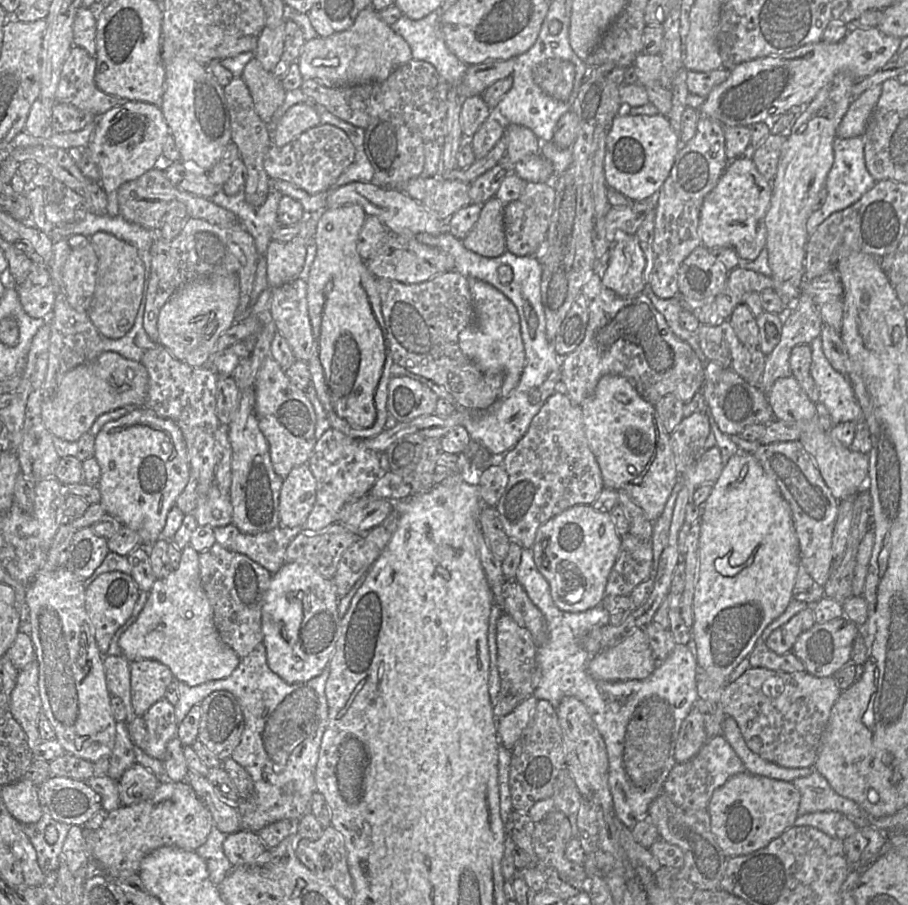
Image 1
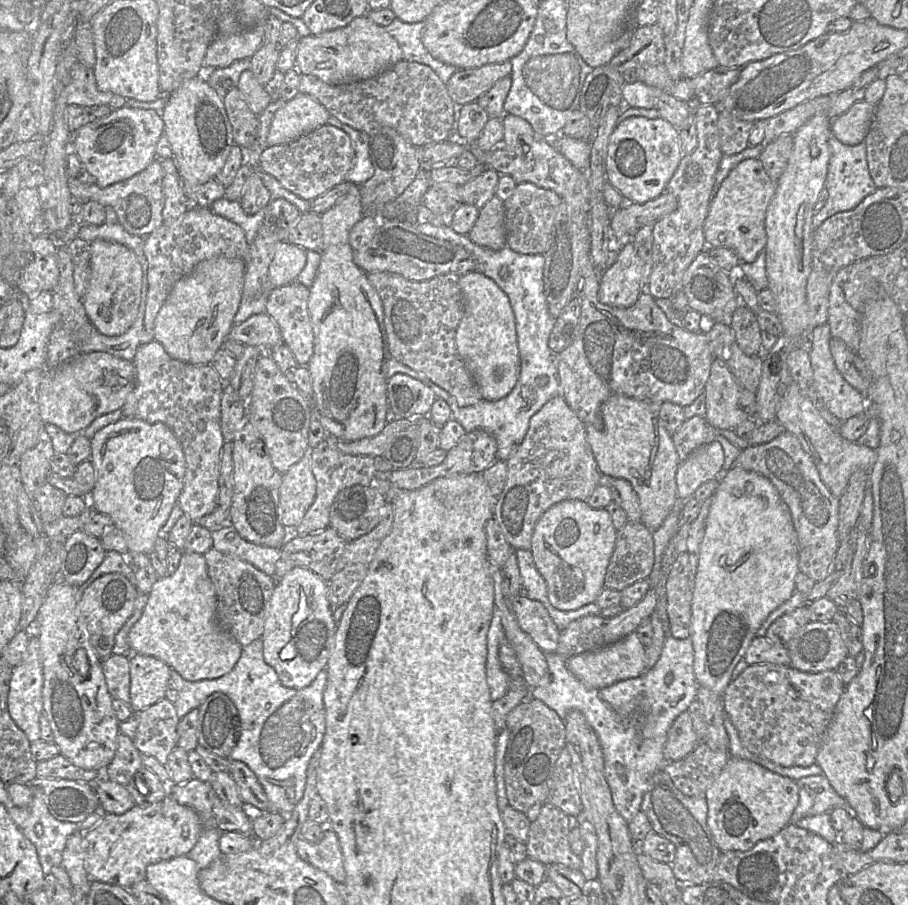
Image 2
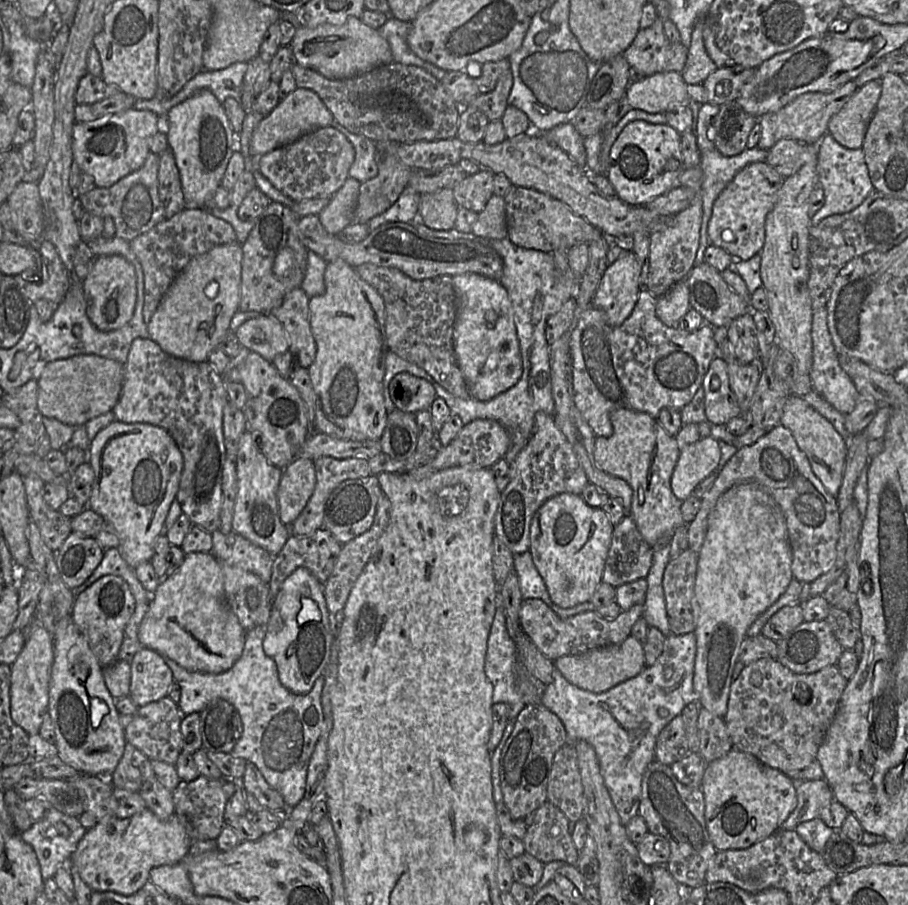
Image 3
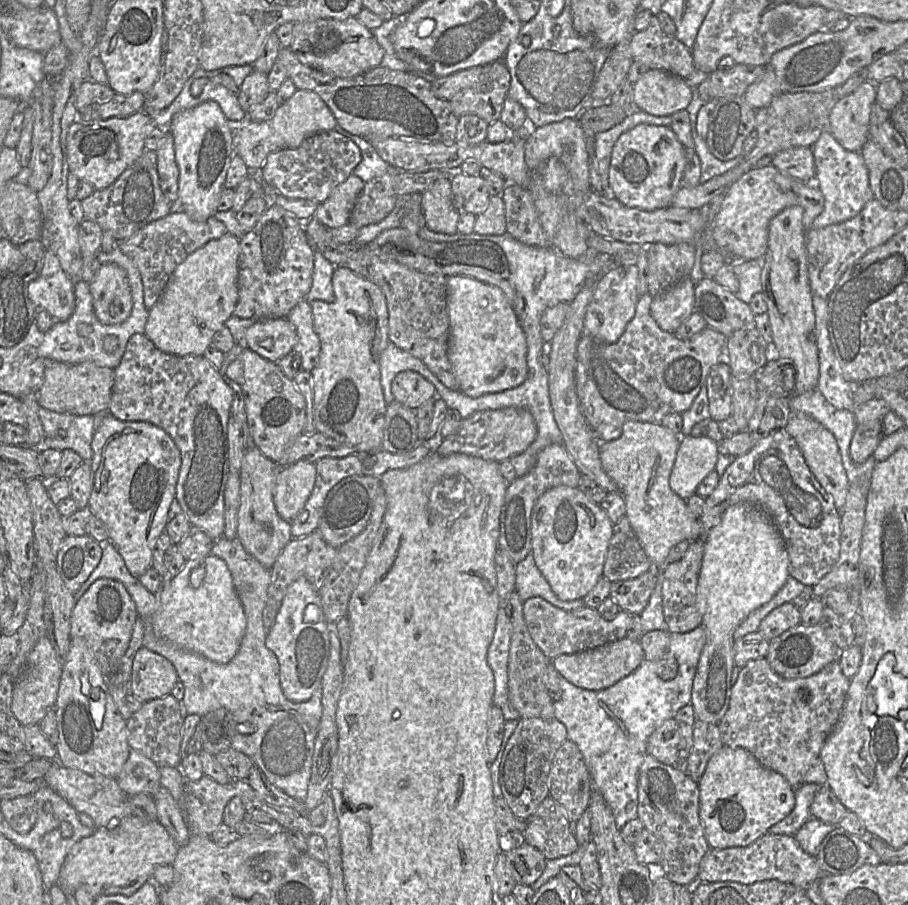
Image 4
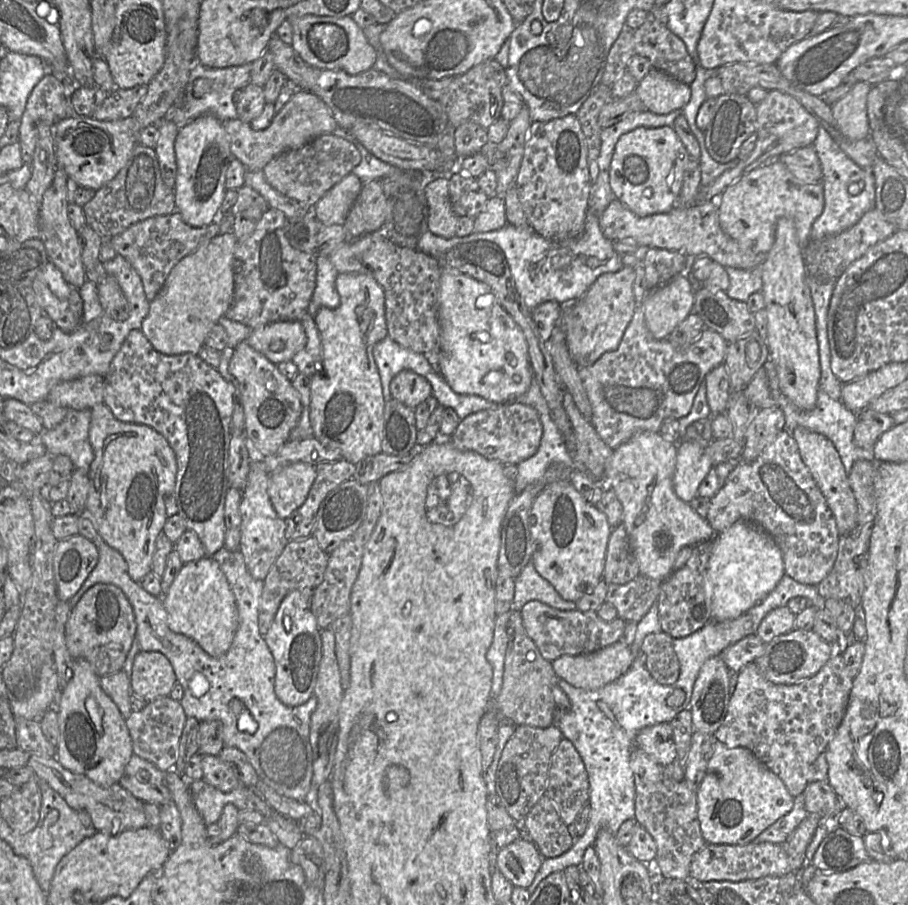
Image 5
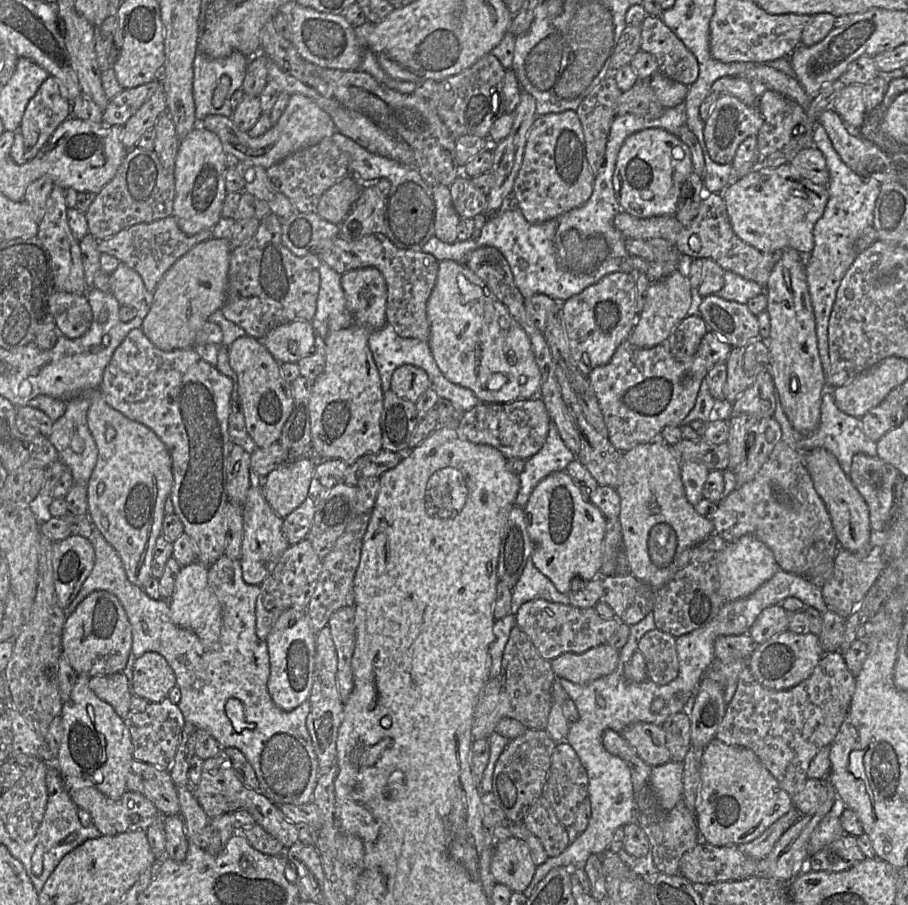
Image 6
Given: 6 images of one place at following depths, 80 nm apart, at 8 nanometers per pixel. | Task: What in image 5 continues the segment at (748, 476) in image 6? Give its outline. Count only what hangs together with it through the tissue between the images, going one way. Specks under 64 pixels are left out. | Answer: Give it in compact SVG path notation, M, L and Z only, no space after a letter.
M778 406L760 409L746 431L743 452L738 461L754 461L784 429L785 416Z

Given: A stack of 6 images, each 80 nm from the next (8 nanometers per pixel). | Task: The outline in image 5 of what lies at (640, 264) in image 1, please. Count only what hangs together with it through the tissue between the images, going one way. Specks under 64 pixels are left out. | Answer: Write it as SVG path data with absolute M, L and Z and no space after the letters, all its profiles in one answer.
M624 266L622 269L620 269L617 272L608 272L603 275L601 275L595 282L594 284L587 290L587 292L584 294L582 298L577 300L574 303L570 304L569 309L565 308L563 309L563 328L564 332L566 334L566 343L568 350L570 352L570 355L572 359L574 360L575 364L580 367L586 367L586 366L591 366L593 365L604 353L614 351L619 347L619 344L623 338L623 335L630 324L633 315L635 313L636 307L637 307L637 302L635 299L634 295L634 282L635 282L635 277L636 277L636 271L633 267L628 267Z

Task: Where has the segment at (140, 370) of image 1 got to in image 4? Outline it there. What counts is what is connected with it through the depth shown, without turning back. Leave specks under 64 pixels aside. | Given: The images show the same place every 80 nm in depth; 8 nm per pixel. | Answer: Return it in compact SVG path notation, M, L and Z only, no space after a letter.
M46 360L45 365L43 383L37 391L37 402L40 407L78 416L103 414L108 411L114 369L101 367L90 361L68 364Z

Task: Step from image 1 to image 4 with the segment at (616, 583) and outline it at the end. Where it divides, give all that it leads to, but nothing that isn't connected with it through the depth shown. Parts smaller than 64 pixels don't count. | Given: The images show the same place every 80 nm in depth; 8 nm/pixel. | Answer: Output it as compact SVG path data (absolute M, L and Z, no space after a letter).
M624 515L613 525L603 577L611 583L637 578L653 569L637 535Z

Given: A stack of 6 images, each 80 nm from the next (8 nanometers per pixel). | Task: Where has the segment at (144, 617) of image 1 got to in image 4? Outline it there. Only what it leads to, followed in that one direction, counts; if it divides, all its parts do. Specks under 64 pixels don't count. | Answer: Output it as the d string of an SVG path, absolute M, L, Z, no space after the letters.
M212 554L187 559L180 572L161 587L158 609L151 618L151 624L157 637L218 664L228 663L240 647L246 631L246 617L225 561Z

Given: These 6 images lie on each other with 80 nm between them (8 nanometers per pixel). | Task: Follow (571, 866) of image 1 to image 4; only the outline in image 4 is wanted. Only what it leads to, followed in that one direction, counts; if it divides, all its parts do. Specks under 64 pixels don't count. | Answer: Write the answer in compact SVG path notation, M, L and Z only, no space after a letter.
M549 796L525 822L525 842L535 847L546 860L569 855L579 847L569 830L570 821L563 807Z

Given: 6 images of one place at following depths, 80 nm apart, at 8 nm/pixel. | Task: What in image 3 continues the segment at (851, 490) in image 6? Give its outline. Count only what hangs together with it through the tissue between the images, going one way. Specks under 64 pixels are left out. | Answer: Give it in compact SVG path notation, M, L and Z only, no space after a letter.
M790 395L783 407L780 424L791 431L799 449L807 456L812 471L825 489L836 497L842 485L846 455L846 440L832 424L821 416L802 397Z

